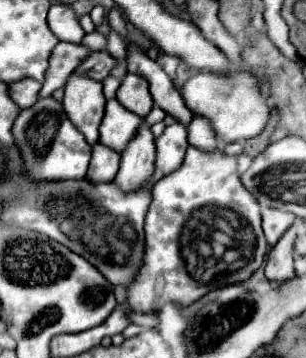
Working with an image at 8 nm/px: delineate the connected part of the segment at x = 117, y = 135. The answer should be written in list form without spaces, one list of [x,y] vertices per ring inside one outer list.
[[[110,99],[106,103],[106,115],[100,127],[100,143],[114,147],[114,151],[124,151],[126,143],[134,137],[136,127],[140,127],[142,117],[128,111],[118,103],[118,99]]]

